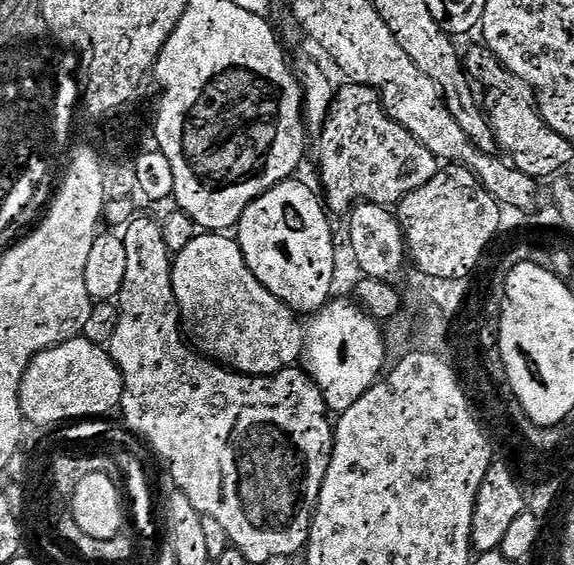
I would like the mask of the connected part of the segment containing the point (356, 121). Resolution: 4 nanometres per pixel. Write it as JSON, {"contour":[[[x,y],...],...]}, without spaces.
{"contour":[[[348,81],[343,85],[343,88],[340,86],[336,90],[332,109],[318,136],[319,151],[323,154],[323,160],[319,163],[319,171],[323,174],[322,194],[326,206],[342,217],[359,202],[376,203],[386,208],[398,205],[402,199],[409,197],[409,193],[421,189],[421,185],[429,185],[429,181],[433,181],[441,169],[440,160],[386,112],[375,89]]]}

